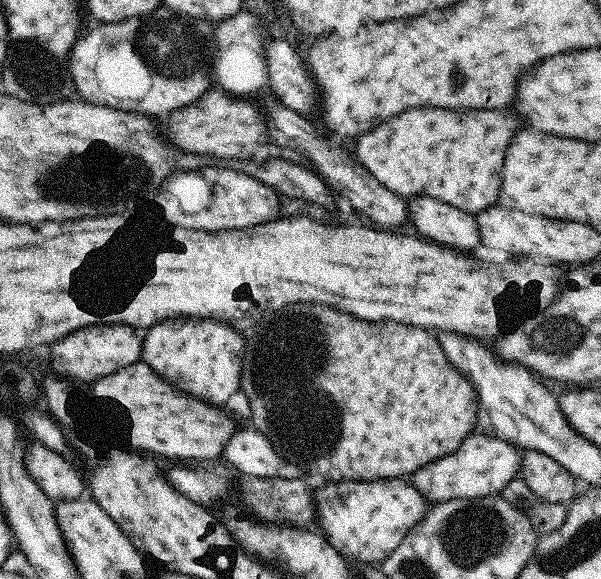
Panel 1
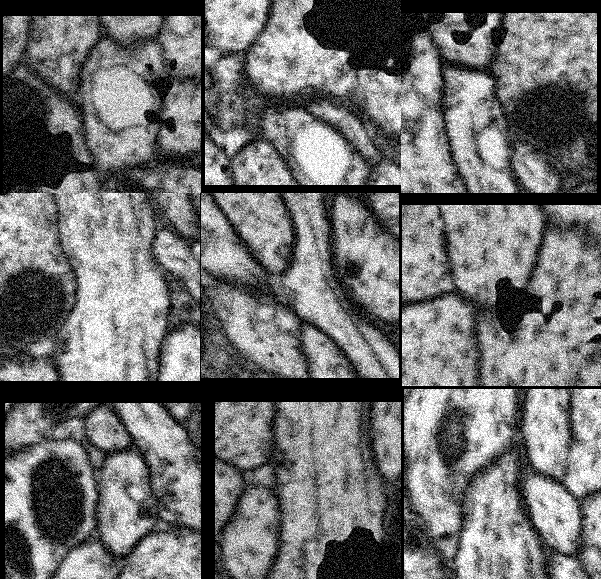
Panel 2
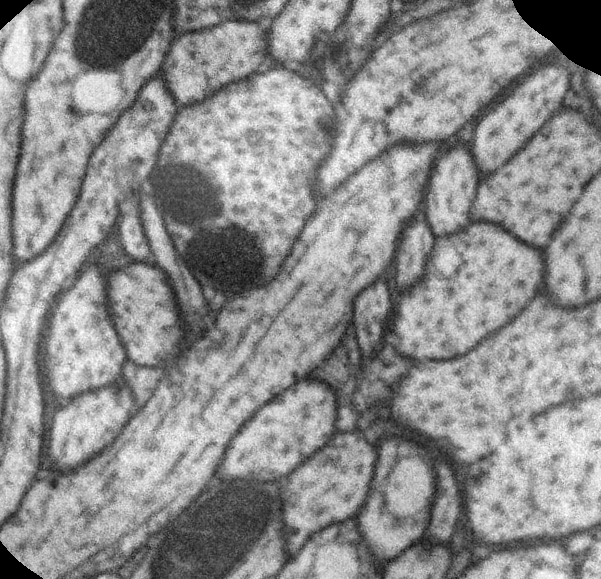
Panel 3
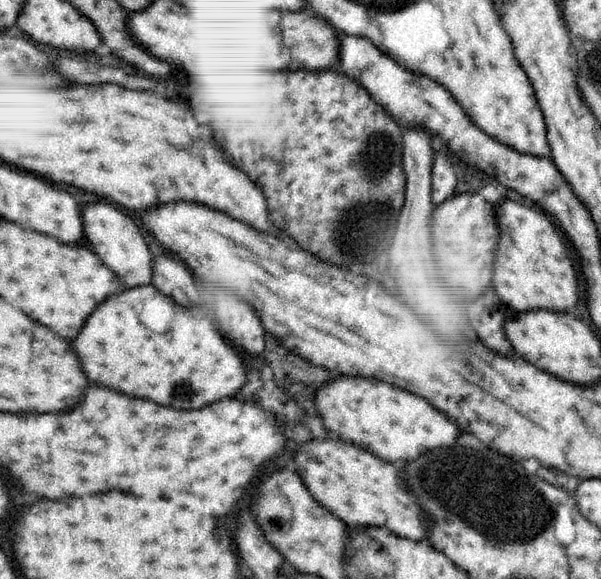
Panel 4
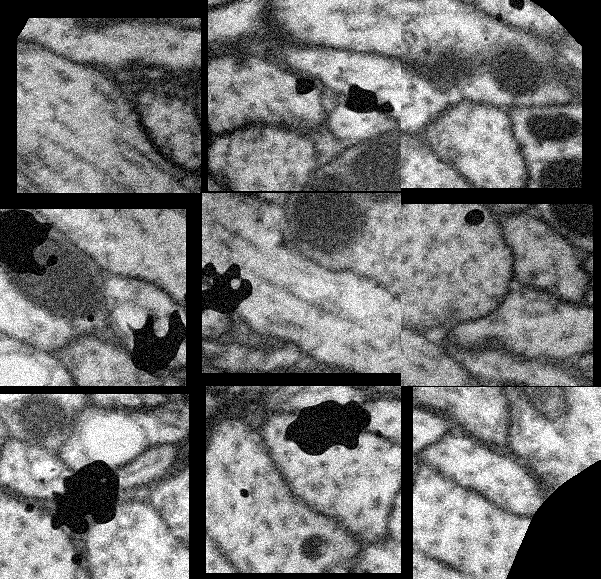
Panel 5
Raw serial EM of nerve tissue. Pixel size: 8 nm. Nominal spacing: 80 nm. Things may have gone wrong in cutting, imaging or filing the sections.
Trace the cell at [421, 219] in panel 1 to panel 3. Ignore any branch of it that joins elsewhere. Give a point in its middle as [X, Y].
[449, 201]

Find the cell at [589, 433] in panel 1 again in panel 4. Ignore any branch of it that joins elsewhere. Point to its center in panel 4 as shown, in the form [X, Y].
[46, 16]

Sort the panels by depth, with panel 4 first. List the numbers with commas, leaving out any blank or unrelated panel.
4, 3, 2, 5, 1

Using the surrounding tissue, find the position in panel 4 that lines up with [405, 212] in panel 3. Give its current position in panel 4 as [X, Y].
[174, 255]

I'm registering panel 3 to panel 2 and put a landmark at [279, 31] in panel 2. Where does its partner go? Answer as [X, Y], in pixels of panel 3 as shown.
[466, 368]

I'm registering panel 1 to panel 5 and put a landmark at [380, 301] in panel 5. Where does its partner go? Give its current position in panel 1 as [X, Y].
[378, 314]

